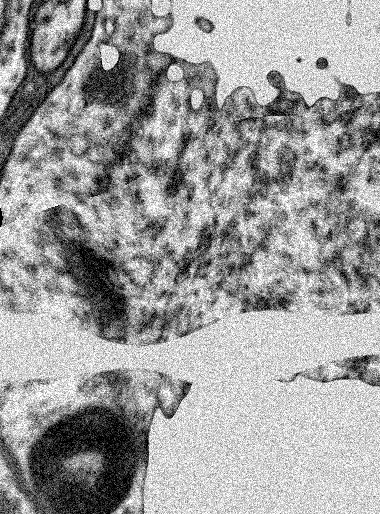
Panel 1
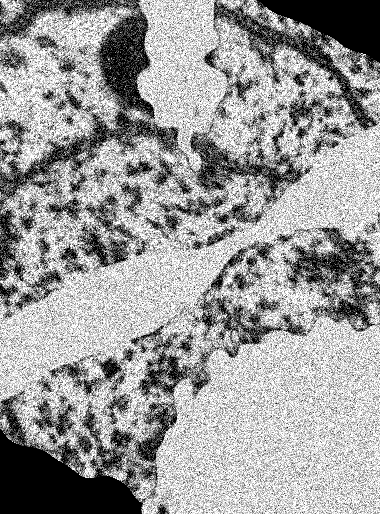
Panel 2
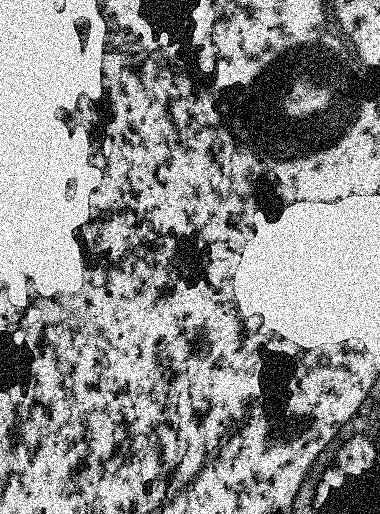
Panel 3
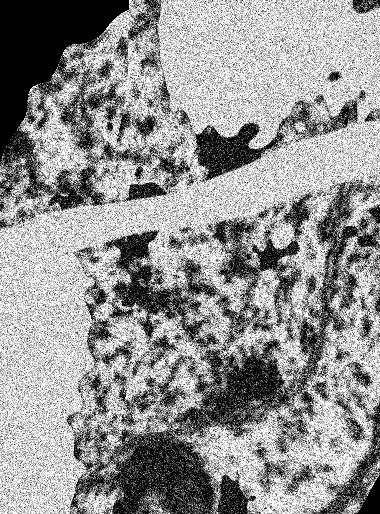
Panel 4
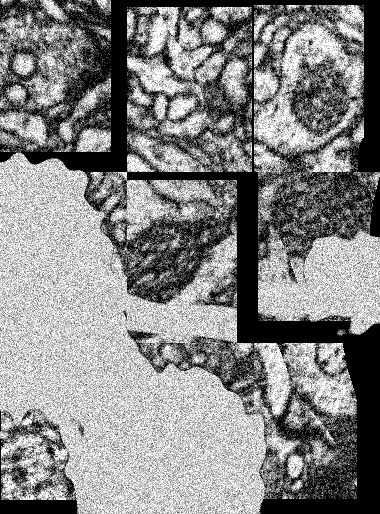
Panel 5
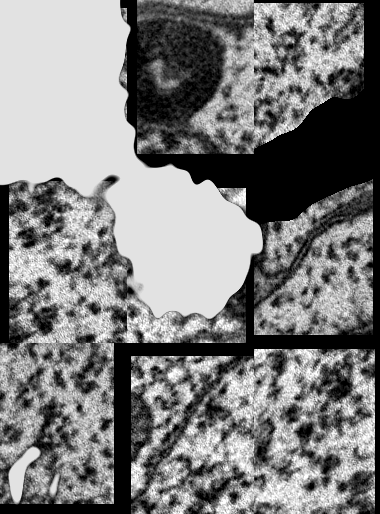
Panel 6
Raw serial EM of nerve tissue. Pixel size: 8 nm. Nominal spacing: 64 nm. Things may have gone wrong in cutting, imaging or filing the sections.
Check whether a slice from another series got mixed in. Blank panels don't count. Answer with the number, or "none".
5

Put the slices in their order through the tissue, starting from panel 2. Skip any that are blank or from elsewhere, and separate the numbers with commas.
2, 6, 1, 3, 4

